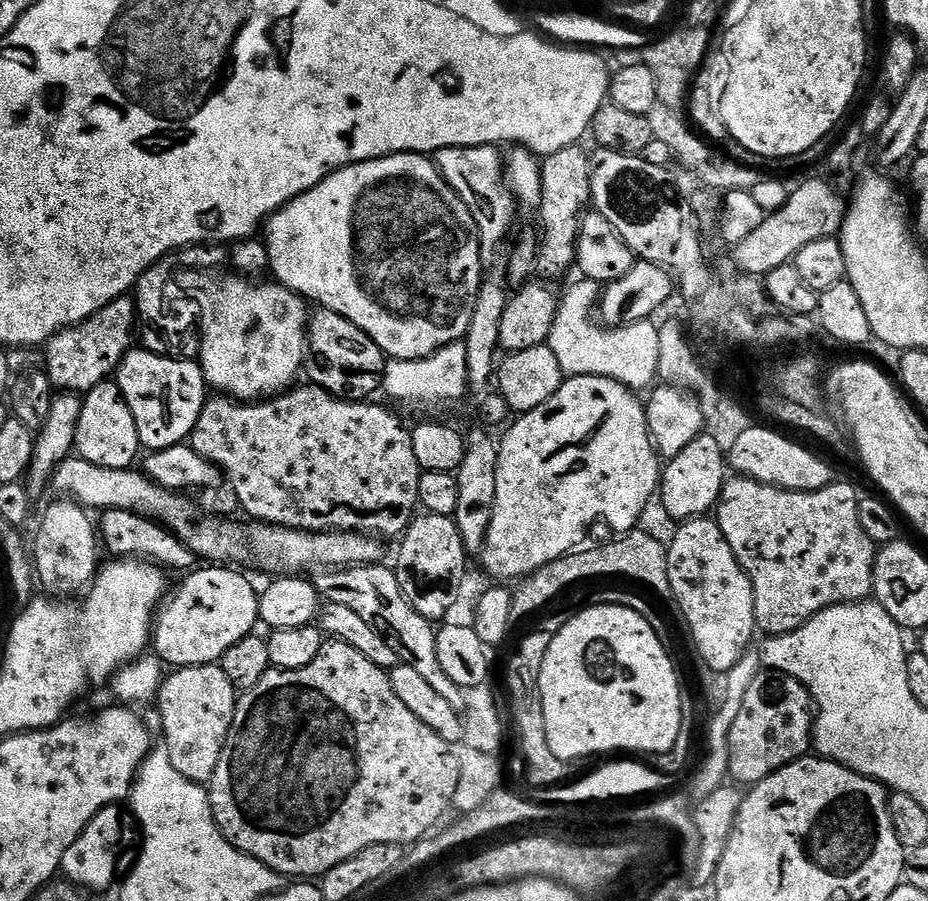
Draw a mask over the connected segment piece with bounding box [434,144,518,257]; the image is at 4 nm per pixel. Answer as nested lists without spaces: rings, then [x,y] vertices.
[[[491,144],[473,148],[442,148],[435,153],[434,159],[446,182],[470,206],[484,204],[478,208],[478,235],[480,251],[485,257],[492,256],[504,244],[512,223],[518,213],[518,201],[508,186],[506,179],[506,160],[501,149]]]

